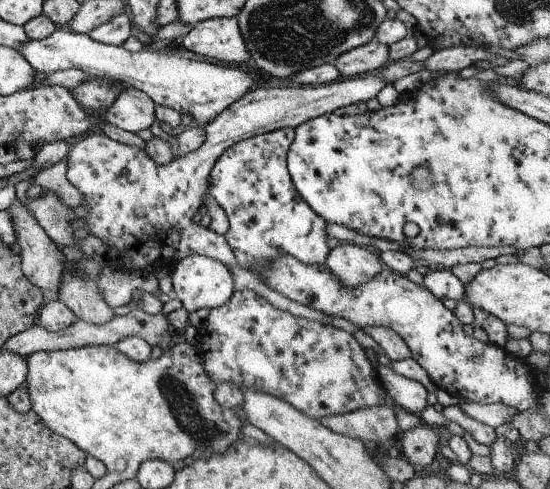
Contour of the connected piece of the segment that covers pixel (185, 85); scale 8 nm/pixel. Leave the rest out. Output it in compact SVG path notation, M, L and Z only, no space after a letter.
M56 28L52 35L41 40L28 40L17 51L38 76L58 70L76 68L96 78L122 81L146 95L156 104L176 113L190 115L196 125L205 126L223 109L252 91L254 81L236 67L224 67L206 61L194 61L166 53L163 47L144 47L139 52L129 52L122 46L94 41L88 34L74 33L67 28Z

